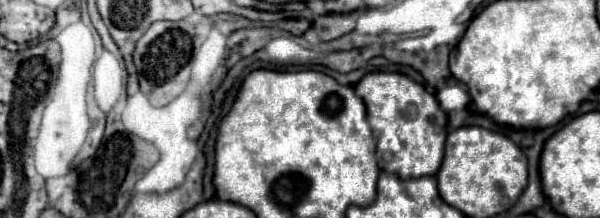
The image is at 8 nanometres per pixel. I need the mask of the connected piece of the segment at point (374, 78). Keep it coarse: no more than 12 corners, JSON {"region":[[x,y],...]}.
{"region":[[373,71],[355,85],[377,163],[435,175],[447,115],[423,85]]}

